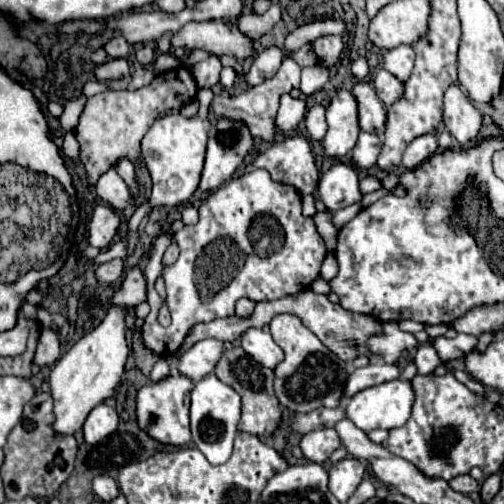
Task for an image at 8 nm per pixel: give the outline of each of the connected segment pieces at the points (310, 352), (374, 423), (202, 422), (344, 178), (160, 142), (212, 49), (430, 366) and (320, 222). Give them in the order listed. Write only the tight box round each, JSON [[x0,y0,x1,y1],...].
[[270,314,346,412],[344,380,414,432],[190,374,240,464],[316,164,362,212],[128,88,214,234],[172,22,252,58],[414,342,442,374],[314,212,338,252]]

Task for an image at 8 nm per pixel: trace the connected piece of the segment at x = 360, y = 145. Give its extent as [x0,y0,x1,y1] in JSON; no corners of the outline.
[352,132,382,168]

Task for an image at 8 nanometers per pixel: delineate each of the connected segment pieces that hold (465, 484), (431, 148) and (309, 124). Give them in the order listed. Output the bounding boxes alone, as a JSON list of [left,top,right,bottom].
[[450,474,480,494],[402,134,438,170],[304,104,326,140]]

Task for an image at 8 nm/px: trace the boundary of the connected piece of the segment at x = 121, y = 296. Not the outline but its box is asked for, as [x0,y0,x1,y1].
[112,268,146,308]

